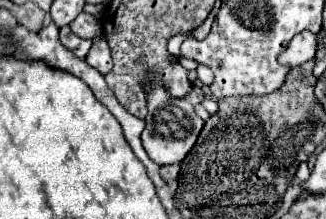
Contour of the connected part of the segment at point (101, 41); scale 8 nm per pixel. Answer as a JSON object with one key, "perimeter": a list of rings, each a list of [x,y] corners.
{"perimeter":[[[97,35],[97,37],[93,39],[93,47],[89,49],[85,61],[87,61],[91,67],[95,67],[99,73],[103,73],[103,75],[105,75],[107,71],[111,71],[111,67],[113,67],[113,63],[111,63],[111,53],[109,53],[107,39],[105,39],[103,35]]]}

